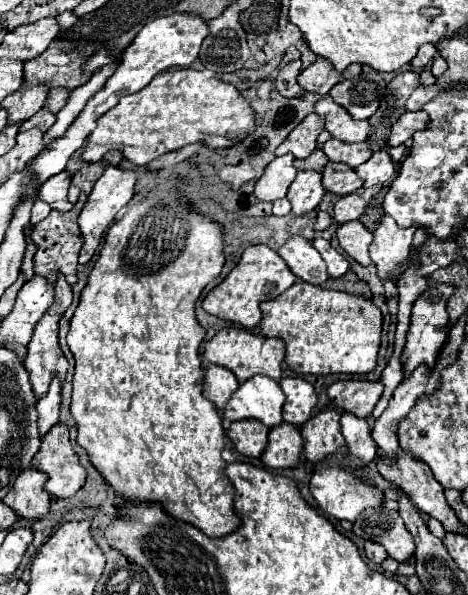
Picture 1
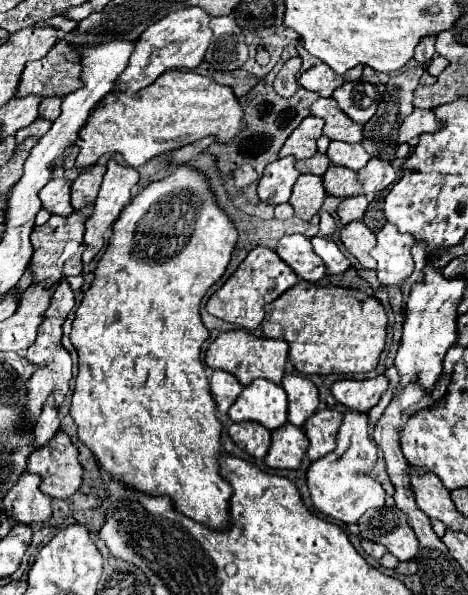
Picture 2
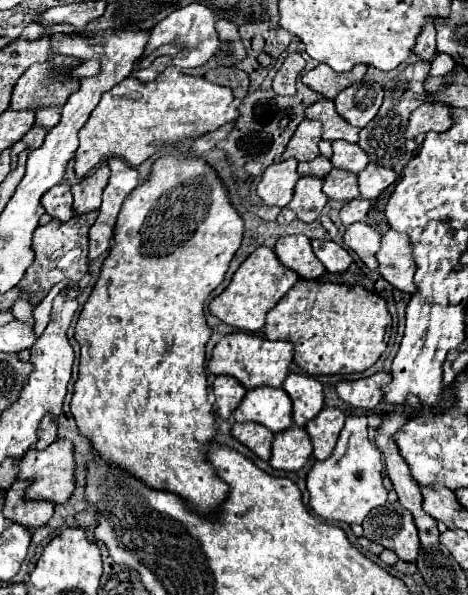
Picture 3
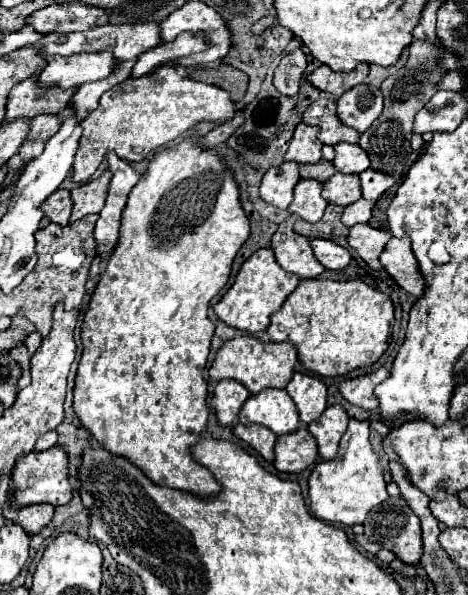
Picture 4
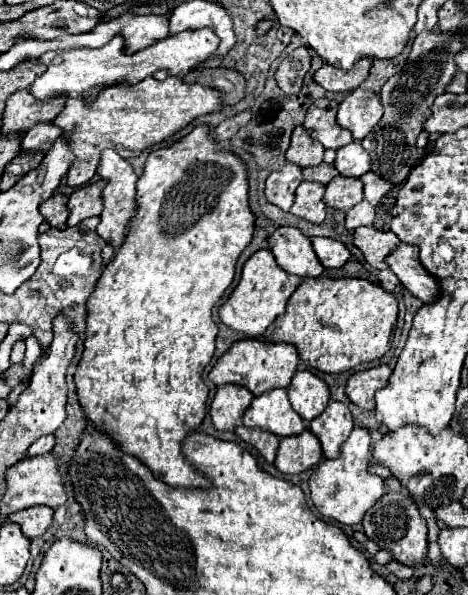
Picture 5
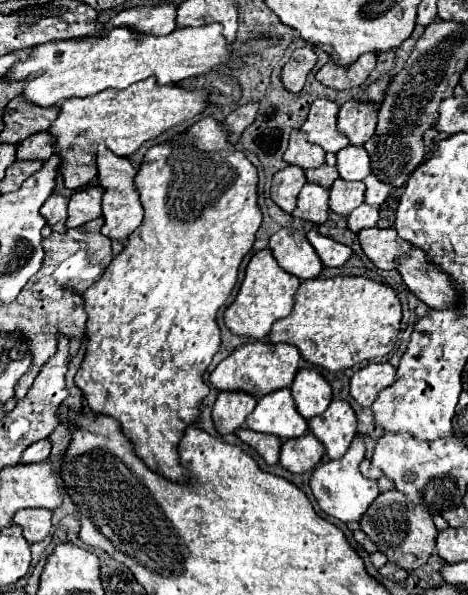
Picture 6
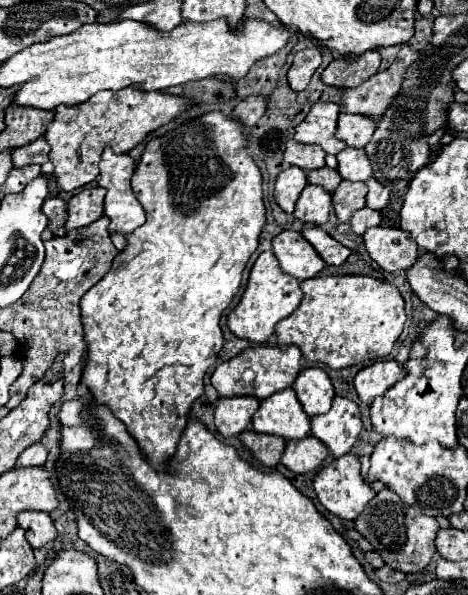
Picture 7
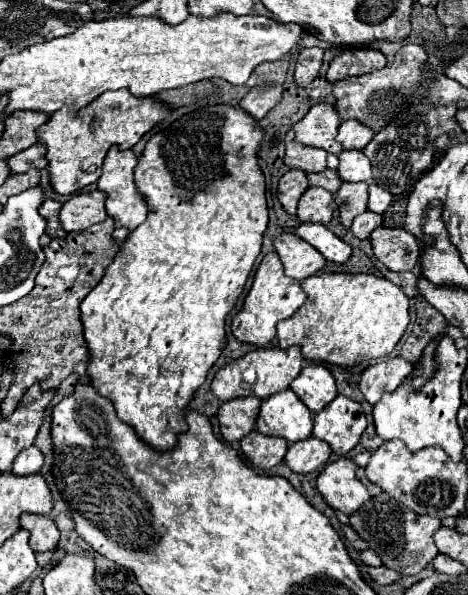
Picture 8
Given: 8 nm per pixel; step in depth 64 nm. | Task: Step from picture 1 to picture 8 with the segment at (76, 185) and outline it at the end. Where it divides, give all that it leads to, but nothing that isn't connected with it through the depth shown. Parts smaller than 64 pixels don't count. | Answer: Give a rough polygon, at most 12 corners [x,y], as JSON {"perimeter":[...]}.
{"perimeter":[[74,194],[60,212],[66,232],[106,218],[106,194]]}

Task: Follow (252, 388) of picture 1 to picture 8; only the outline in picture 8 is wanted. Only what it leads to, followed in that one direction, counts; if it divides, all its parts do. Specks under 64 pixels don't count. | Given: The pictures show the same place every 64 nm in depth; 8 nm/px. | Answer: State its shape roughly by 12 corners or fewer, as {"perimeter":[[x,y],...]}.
{"perimeter":[[292,390],[266,398],[256,430],[298,442],[312,412]]}

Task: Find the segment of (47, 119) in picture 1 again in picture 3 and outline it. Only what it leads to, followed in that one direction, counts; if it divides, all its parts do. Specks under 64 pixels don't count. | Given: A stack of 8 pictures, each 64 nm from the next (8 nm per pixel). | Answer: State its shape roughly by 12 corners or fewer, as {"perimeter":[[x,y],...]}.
{"perimeter":[[32,126],[28,134],[10,148],[12,164],[24,148],[38,148],[46,132],[42,126]]}

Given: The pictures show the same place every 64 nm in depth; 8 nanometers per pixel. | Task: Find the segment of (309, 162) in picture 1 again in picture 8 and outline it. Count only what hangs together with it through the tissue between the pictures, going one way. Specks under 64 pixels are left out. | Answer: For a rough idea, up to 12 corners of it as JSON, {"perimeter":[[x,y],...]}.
{"perimeter":[[330,168],[308,174],[310,186],[336,194],[342,184],[338,172]]}

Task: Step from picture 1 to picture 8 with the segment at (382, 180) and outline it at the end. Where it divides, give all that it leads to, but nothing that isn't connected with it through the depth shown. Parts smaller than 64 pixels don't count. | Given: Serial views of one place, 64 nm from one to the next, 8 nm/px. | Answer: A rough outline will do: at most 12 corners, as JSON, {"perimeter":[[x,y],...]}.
{"perimeter":[[378,184],[370,186],[368,210],[382,214],[392,194]]}

